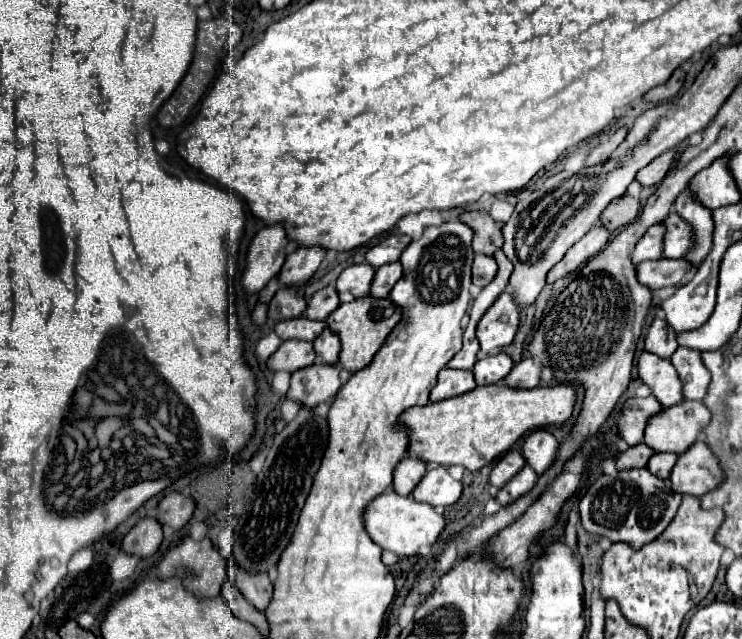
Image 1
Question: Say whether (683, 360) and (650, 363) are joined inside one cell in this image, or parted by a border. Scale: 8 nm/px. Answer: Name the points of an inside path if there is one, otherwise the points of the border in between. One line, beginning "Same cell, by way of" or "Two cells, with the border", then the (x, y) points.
Two cells, with the border (670, 359), (674, 368), (678, 371), (680, 380), (682, 380), (685, 399)

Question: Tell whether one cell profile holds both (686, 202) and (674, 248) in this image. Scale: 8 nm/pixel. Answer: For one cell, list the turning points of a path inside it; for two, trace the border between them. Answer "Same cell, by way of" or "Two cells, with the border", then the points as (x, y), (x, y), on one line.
Two cells, with the border (676, 212), (694, 228), (695, 232), (695, 246), (691, 249), (689, 255), (684, 256), (684, 259)

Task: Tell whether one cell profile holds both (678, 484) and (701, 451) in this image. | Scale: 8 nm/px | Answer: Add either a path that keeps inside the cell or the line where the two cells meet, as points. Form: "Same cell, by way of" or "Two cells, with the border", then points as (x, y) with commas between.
Same cell, by way of (676, 475), (685, 474)

